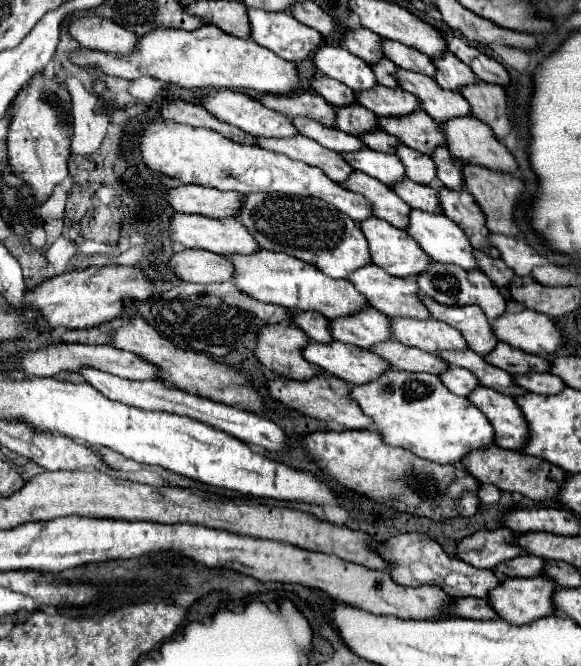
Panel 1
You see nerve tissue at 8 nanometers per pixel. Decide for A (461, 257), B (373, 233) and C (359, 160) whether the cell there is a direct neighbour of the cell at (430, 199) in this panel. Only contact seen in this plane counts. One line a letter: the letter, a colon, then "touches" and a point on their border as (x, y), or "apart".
A: touches (426, 211)
B: apart
C: touches (397, 182)

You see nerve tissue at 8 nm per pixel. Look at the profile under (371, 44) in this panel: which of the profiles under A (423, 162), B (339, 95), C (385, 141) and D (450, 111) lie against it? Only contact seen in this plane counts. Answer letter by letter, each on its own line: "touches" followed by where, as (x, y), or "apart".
A: apart
B: apart
C: apart
D: apart

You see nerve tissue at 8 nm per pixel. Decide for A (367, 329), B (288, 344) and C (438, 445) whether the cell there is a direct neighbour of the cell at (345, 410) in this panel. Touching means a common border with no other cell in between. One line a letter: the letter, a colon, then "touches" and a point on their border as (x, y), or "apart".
A: apart
B: touches (294, 379)
C: touches (359, 407)

